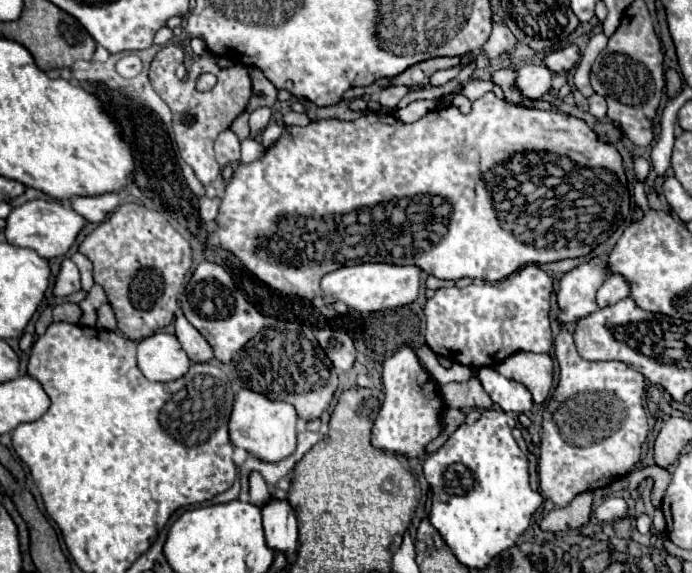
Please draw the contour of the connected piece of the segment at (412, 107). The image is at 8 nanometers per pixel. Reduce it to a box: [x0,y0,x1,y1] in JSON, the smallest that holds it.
[398,100,436,122]

